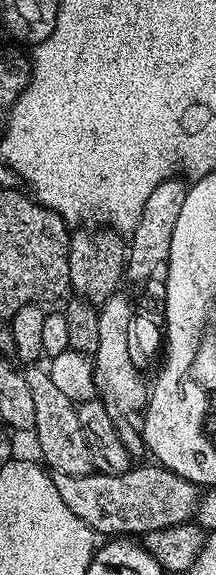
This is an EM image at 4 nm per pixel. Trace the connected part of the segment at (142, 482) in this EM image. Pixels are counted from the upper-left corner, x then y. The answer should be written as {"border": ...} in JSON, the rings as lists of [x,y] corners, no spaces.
{"border":[[[130,466],[127,473],[122,475],[53,475],[55,489],[59,489],[59,497],[63,497],[63,505],[79,517],[101,537],[144,537],[147,533],[174,527],[180,523],[190,522],[194,518],[199,502],[199,488],[196,483],[187,481],[175,473],[171,473],[163,466],[153,467]]]}

